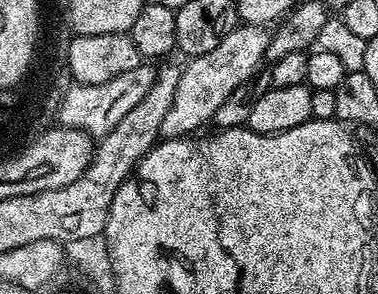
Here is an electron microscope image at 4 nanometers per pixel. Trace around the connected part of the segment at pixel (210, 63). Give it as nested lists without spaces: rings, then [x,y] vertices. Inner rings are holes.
[[[242,23],[225,36],[225,39],[217,44],[210,52],[205,52],[199,57],[191,58],[187,66],[183,66],[180,71],[177,84],[176,95],[173,96],[173,103],[169,110],[165,112],[165,117],[161,120],[161,130],[159,132],[162,139],[183,138],[196,133],[201,126],[207,125],[214,119],[217,108],[229,98],[238,93],[241,87],[257,70],[260,62],[266,59],[270,31],[266,27],[255,26],[253,24]]]

